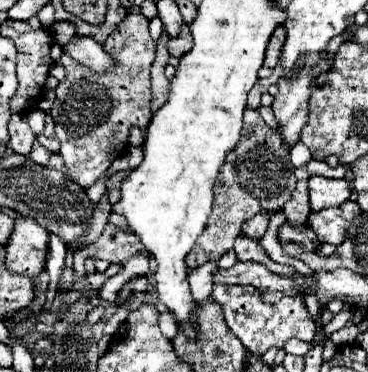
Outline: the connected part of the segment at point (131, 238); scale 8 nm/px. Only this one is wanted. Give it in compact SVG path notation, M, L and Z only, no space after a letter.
M109 224L93 246L87 246L75 254L75 278L81 280L85 276L85 270L83 270L85 258L101 258L107 262L125 264L137 252L143 252L143 244L137 238L137 234Z

